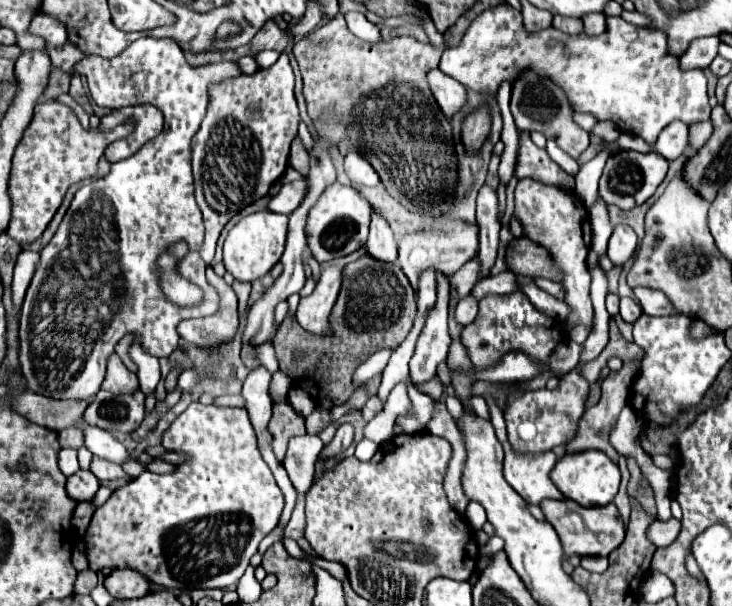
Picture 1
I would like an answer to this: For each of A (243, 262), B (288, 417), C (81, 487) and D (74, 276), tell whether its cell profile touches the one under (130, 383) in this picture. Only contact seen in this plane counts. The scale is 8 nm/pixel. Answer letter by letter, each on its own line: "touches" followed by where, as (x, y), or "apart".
A: apart
B: apart
C: apart
D: touches (105, 371)

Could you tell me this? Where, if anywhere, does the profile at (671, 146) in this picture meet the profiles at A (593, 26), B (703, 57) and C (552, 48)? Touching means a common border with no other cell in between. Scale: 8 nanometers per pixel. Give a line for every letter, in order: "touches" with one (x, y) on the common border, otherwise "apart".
A: apart
B: apart
C: touches (667, 126)

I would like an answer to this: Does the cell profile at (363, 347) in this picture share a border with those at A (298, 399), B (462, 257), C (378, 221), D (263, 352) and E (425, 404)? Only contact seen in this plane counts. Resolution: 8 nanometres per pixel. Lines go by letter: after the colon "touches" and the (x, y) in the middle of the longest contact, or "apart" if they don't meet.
A: touches (307, 392)
B: touches (406, 276)
C: touches (380, 259)
D: touches (275, 355)
E: apart

